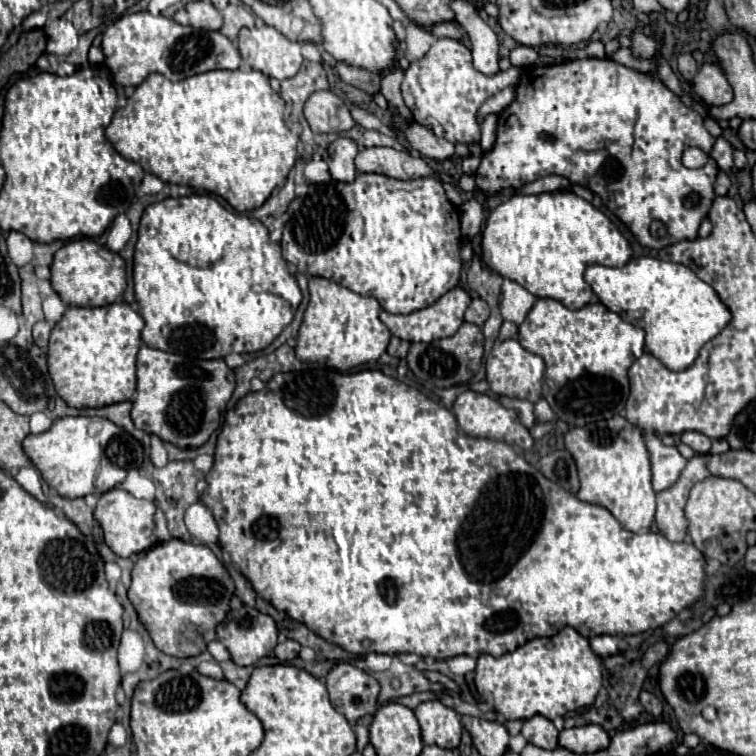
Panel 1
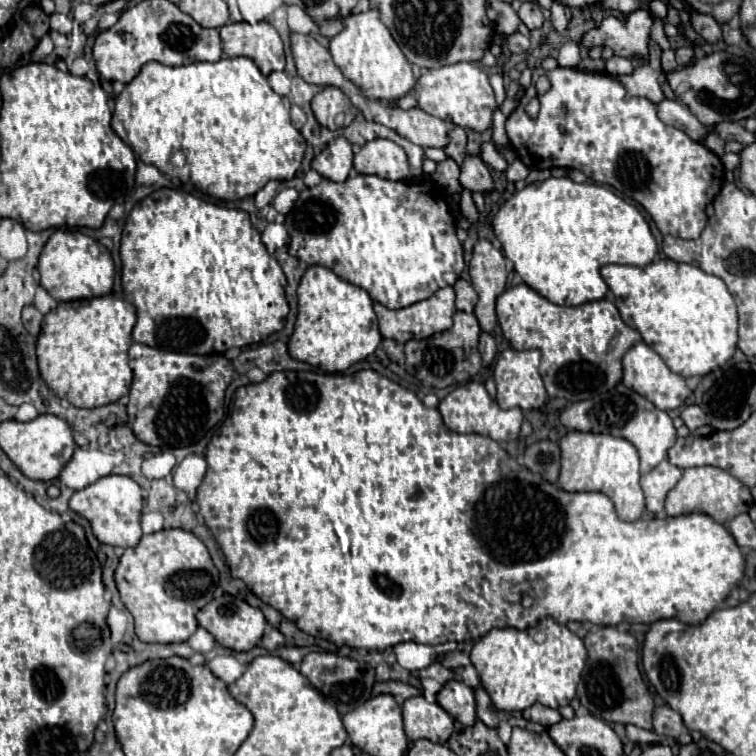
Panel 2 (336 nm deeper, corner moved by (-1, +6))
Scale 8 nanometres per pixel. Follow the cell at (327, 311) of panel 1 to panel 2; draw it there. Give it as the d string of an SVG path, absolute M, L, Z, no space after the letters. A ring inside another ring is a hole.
M311 265L301 277L297 297L299 315L289 339L289 355L293 359L315 365L327 373L339 373L349 365L363 361L379 347L383 337L379 333L373 301L361 287L339 279L327 267Z

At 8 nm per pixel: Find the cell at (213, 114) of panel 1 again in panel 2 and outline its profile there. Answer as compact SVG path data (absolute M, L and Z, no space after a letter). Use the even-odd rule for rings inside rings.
M233 57L233 59L221 59L217 63L191 63L191 65L183 65L183 67L167 67L161 65L157 61L145 63L139 71L139 75L125 85L125 89L121 91L121 95L115 101L115 113L113 113L113 131L135 151L135 155L149 165L155 165L161 173L169 177L177 177L182 183L193 182L197 189L201 189L203 193L211 195L211 197L219 197L219 199L241 199L247 195L253 195L257 189L261 189L267 181L277 179L277 181L289 181L295 177L295 171L301 165L303 153L305 153L305 139L303 135L295 129L290 119L290 102L286 97L277 95L269 83L267 77L257 69L257 65L247 59L247 57Z

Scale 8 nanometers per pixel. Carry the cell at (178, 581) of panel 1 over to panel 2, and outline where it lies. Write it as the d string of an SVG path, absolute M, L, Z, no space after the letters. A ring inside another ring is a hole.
M161 529L143 535L137 547L125 549L115 569L121 601L135 619L135 633L145 643L181 643L195 629L195 613L213 599L219 571L211 563L207 547L189 531Z

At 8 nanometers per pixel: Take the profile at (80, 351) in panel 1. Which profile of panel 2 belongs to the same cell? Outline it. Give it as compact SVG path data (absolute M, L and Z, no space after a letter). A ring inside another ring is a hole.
M113 295L59 303L55 309L51 309L43 317L41 333L37 337L37 365L47 387L53 389L59 399L67 399L71 405L83 407L83 409L109 405L109 403L115 403L119 397L127 395L133 379L127 351L133 343L131 331L133 331L135 319L137 319L135 307L129 301Z

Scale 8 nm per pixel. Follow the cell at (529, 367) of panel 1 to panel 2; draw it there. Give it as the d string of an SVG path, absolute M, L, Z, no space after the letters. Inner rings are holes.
M505 349L493 369L495 385L497 385L497 403L503 409L519 407L523 411L533 411L545 405L547 401L547 391L543 387L541 375L539 375L539 351L515 351L515 349Z

